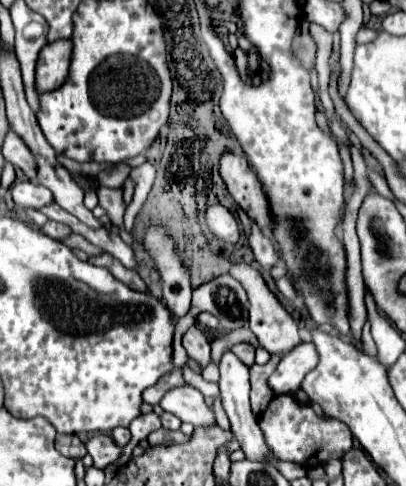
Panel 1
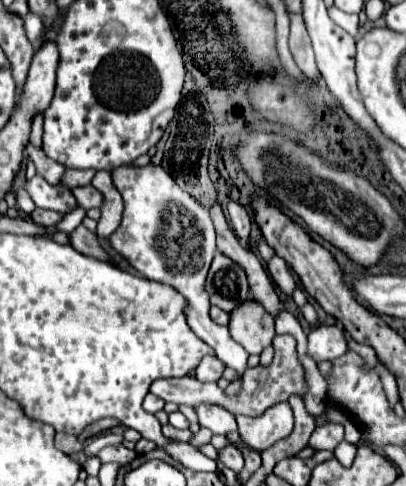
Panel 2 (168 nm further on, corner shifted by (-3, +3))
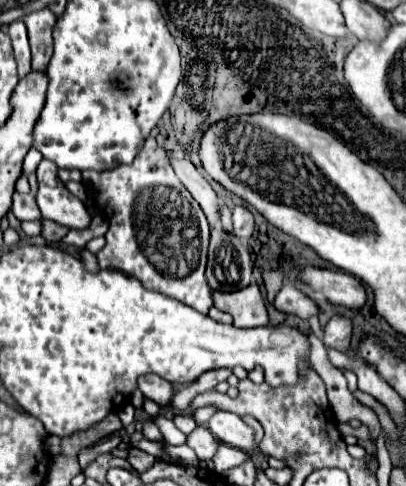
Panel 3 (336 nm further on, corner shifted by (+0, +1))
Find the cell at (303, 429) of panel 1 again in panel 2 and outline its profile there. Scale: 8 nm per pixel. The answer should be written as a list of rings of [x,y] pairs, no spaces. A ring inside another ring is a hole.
[[[279,402],[257,418],[239,414],[237,424],[243,442],[253,450],[263,452],[293,432],[293,410],[287,402]]]

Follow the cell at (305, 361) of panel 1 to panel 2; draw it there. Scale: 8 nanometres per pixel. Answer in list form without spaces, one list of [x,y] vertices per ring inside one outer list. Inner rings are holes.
[[[317,326],[307,336],[307,356],[315,362],[335,360],[347,352],[345,334],[337,326]]]

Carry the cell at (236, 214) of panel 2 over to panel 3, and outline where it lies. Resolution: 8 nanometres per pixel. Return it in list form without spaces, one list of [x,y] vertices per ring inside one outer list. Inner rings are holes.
[[[236,206],[232,210],[232,232],[242,238],[248,240],[254,232],[254,216],[246,206]]]

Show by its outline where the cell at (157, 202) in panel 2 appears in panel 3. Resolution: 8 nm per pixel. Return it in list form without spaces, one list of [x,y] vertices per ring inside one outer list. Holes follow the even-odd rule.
[[[148,136],[132,164],[106,172],[84,170],[82,184],[96,202],[106,202],[104,214],[110,228],[106,232],[106,246],[98,252],[100,268],[126,272],[146,288],[168,294],[200,312],[208,312],[212,306],[212,290],[204,278],[210,236],[208,222],[200,204],[196,204],[174,174],[166,150]]]

